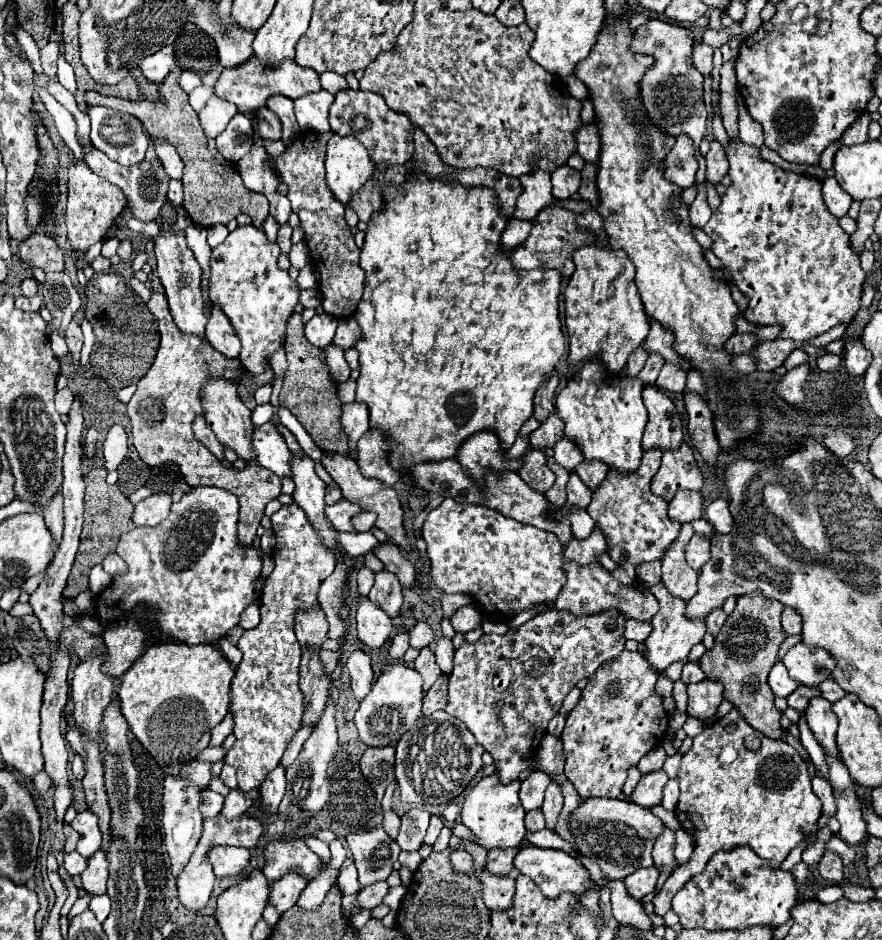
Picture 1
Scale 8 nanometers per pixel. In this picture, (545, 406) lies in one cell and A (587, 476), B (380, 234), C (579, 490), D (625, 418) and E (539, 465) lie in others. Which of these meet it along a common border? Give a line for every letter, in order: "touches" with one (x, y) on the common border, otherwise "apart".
A: apart
B: touches (537, 389)
C: apart
D: touches (554, 402)
E: apart

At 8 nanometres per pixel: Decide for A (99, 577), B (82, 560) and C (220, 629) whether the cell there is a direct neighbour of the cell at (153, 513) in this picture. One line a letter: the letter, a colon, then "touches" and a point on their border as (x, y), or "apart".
A: apart
B: touches (131, 517)
C: touches (160, 522)

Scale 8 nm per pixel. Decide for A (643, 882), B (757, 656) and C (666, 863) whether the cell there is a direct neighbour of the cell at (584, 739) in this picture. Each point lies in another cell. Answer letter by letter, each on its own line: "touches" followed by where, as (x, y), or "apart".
A: apart
B: apart
C: apart

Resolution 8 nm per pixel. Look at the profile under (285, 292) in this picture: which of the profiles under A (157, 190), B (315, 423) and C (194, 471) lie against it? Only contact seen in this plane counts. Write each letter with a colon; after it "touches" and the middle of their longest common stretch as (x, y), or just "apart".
A: apart
B: touches (285, 329)
C: touches (240, 363)

